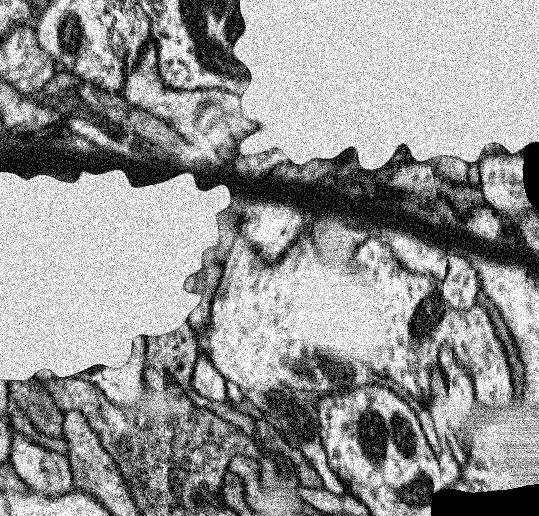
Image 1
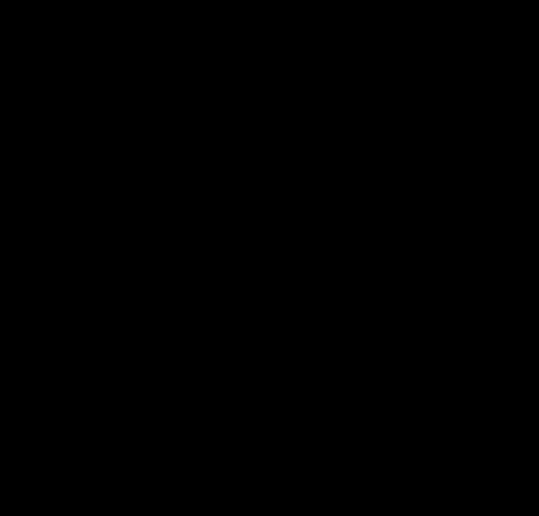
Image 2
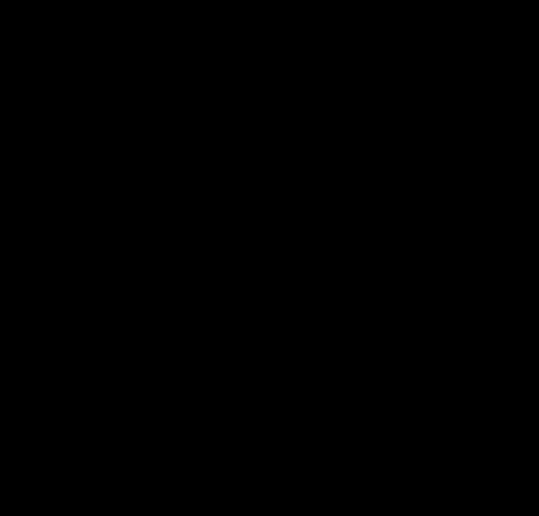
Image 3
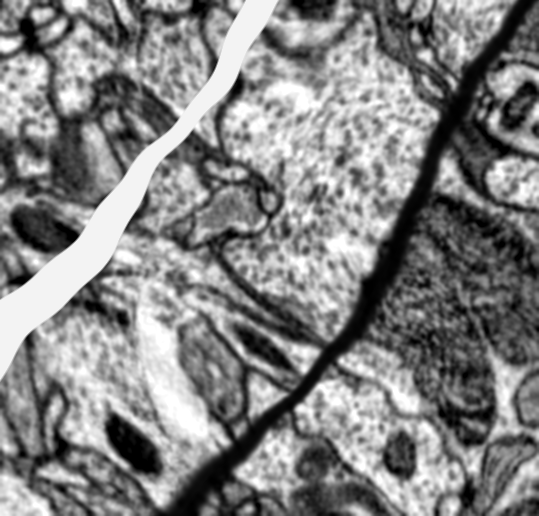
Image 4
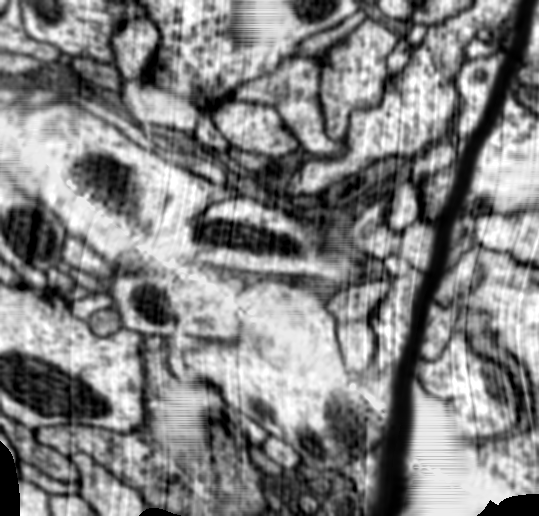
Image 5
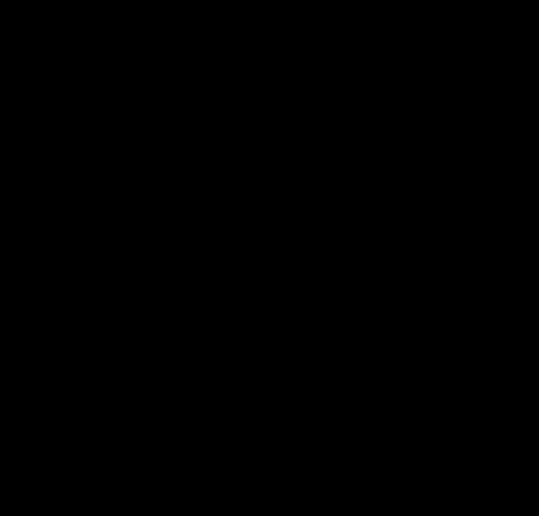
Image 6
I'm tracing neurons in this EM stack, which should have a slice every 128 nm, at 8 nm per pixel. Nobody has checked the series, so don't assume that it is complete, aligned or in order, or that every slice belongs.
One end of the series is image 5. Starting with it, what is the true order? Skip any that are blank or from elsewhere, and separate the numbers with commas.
5, 1, 4

